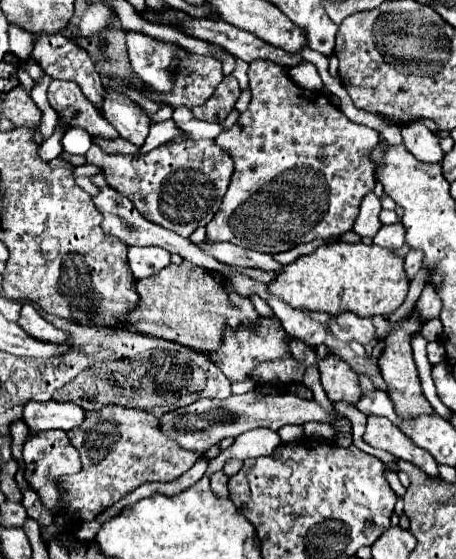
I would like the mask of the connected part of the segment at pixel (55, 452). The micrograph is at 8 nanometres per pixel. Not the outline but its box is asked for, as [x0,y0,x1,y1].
[24,430,80,514]

